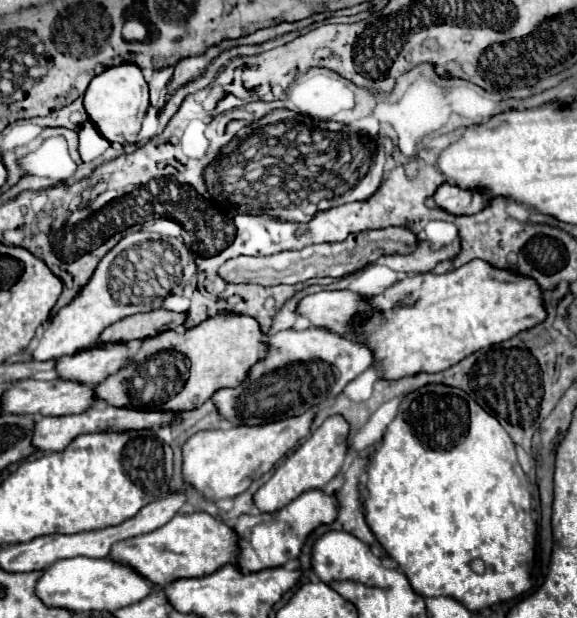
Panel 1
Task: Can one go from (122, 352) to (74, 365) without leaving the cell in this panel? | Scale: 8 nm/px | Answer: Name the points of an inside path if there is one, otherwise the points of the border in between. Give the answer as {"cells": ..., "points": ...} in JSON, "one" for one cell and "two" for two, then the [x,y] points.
{"cells":"one","points":[[103,362],[87,371]]}

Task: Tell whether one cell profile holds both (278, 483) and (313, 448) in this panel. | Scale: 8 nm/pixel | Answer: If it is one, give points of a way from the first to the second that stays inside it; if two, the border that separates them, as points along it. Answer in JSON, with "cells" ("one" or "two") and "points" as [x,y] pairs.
{"cells":"one","points":[[296,470]]}

